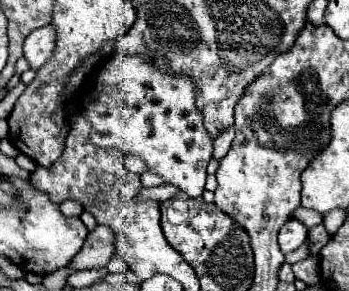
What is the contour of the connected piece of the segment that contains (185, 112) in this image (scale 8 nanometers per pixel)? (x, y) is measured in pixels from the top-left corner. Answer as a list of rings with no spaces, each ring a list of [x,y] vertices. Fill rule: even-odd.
[[[133,54],[133,56],[111,56],[111,58],[103,60],[103,62],[95,68],[95,72],[93,72],[93,84],[95,84],[95,88],[97,88],[97,90],[91,90],[93,100],[85,100],[85,104],[83,104],[85,116],[87,116],[89,124],[91,124],[91,134],[89,134],[91,142],[93,142],[95,146],[99,146],[99,148],[115,148],[115,150],[119,150],[119,152],[125,154],[125,156],[139,156],[139,158],[147,164],[147,170],[153,172],[153,174],[157,174],[157,176],[161,176],[161,178],[165,180],[165,184],[177,186],[179,190],[183,190],[183,192],[189,194],[191,198],[201,196],[203,190],[205,190],[205,176],[207,176],[207,174],[205,174],[205,168],[207,168],[207,164],[209,164],[209,160],[211,160],[213,138],[211,138],[211,134],[207,134],[207,130],[205,130],[205,126],[203,126],[203,114],[199,114],[199,108],[195,106],[195,98],[199,96],[199,88],[195,86],[195,80],[193,80],[189,74],[185,74],[185,72],[167,72],[167,70],[155,66],[151,58],[143,58],[143,54]]]

